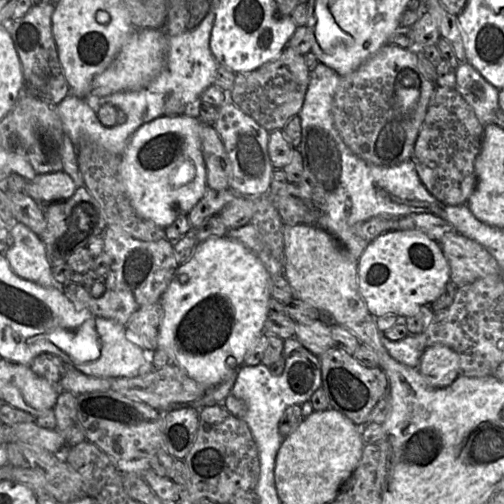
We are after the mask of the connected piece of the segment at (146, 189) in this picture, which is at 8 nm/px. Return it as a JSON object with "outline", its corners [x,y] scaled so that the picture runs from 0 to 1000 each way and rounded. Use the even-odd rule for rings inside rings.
{"outline":[[[359,226],[319,230],[264,266],[242,308],[240,351],[268,419],[317,452],[371,427],[411,379],[409,327],[399,288],[399,242]]]}

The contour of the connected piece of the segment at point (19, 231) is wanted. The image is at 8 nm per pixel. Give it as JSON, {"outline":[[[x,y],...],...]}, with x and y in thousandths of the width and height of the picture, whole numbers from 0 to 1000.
{"outline":[[[44,442],[20,454],[22,484],[8,502],[24,536],[52,556],[89,569],[125,571],[101,540],[101,524],[79,468]]]}

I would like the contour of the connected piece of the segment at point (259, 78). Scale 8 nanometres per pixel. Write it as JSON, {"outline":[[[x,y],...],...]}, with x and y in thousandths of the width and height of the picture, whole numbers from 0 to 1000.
{"outline":[[[569,91],[546,119],[510,139],[466,147],[466,163],[452,185],[452,196],[532,262],[560,258],[579,232],[591,230],[613,157],[615,141],[603,111]]]}

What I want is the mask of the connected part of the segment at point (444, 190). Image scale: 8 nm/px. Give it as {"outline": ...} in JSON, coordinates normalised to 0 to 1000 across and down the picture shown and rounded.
{"outline":[[[865,171],[823,284],[815,317],[847,377],[885,407],[927,405],[944,371],[942,319],[960,248],[903,175]]]}

